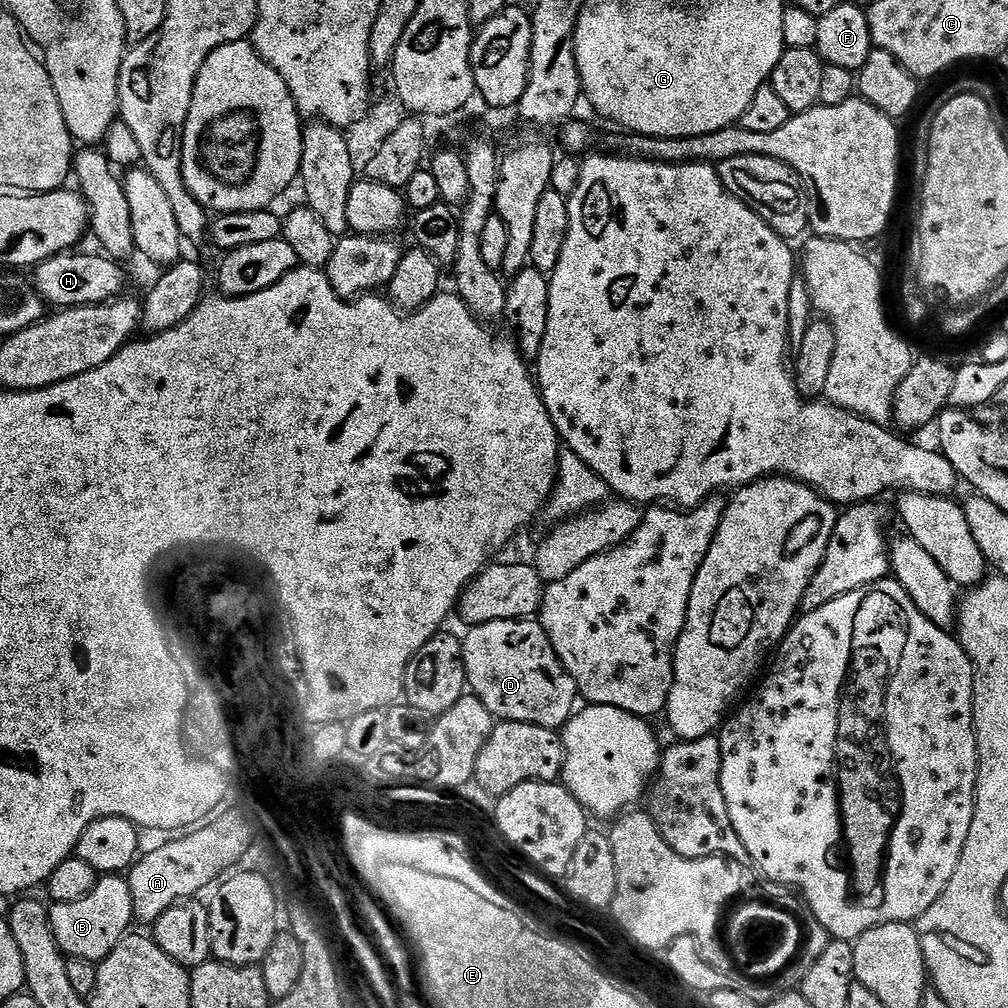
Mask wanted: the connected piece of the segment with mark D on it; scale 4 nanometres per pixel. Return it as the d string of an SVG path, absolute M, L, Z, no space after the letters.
M535 619L486 622L482 626L468 628L465 633L462 643L468 688L471 695L477 696L482 706L490 710L493 718L500 722L530 722L534 726L546 726L557 730L563 729L572 719L578 708L576 683L562 666L558 654L554 654L554 646L550 646L550 638L539 622Z

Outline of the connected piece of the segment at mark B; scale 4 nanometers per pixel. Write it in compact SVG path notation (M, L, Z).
M120 874L101 875L94 890L90 890L82 902L52 904L50 919L56 944L65 957L93 962L105 960L114 949L121 947L123 940L120 939L134 924L132 895L127 879Z

